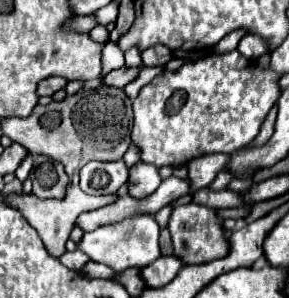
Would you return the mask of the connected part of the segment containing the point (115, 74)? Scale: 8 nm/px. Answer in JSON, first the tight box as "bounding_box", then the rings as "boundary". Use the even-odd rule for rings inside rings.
{"bounding_box":[103,67,139,87],"boundary":[[[121,67],[121,69],[115,69],[111,73],[107,73],[103,77],[103,85],[109,85],[109,87],[125,87],[129,81],[133,81],[137,77],[139,69],[129,69],[129,67]]]}

